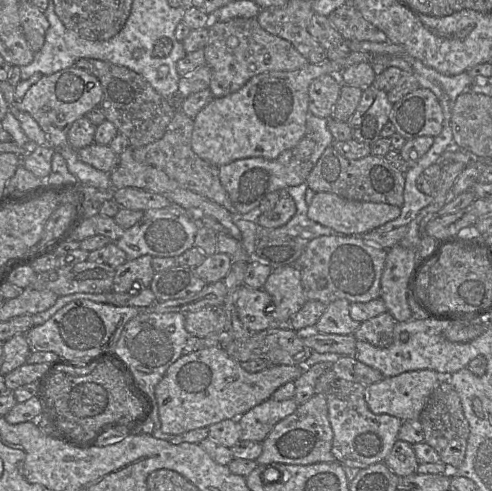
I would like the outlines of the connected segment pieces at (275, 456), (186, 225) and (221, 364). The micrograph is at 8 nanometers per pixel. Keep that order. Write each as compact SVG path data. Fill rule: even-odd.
M324 394L313 395L299 405L295 412L279 421L262 442L263 450L257 458L258 464L282 463L309 465L335 462L332 454L333 430L328 416L328 405Z
M171 206L144 211L143 217L115 243L133 260L143 255L153 257L177 257L194 246L199 225L181 209Z
M204 346L183 354L167 369L155 387L155 399L161 429L168 435L177 435L202 427L209 427L225 419L237 419L254 406L272 397L287 382L295 382L304 366L271 365L251 373L231 357L225 349Z

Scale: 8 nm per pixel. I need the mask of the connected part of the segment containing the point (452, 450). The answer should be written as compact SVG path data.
M442 379L434 389L418 419L424 432L424 442L435 449L440 461L448 468L458 468L465 458L470 428L459 394L447 379Z

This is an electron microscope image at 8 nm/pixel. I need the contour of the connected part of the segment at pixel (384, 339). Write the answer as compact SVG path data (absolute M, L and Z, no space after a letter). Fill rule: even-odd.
M386 311L374 318L361 322L353 336L372 346L386 348L393 342L395 319Z

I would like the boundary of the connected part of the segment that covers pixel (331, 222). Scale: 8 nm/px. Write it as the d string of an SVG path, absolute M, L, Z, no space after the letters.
M317 192L308 205L308 218L346 236L372 232L385 223L395 220L401 214L401 207L385 203L348 200L334 193Z

